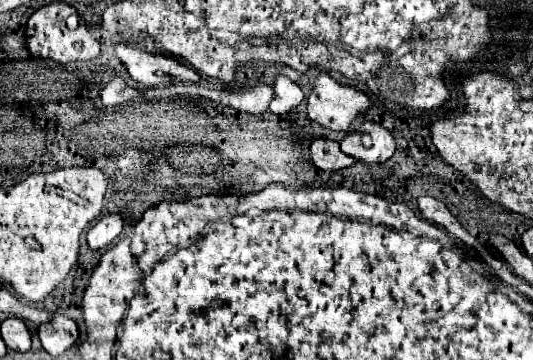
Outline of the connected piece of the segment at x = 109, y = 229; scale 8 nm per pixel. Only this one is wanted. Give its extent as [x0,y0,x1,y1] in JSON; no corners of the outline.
[88,214,124,250]

